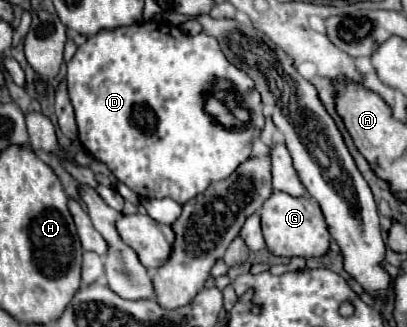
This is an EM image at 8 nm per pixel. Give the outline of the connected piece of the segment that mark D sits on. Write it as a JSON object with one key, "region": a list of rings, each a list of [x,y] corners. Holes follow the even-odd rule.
{"region":[[[141,22],[115,30],[101,30],[87,38],[67,62],[69,98],[75,108],[79,142],[99,162],[103,162],[119,182],[129,186],[141,198],[173,198],[179,204],[201,194],[209,184],[225,180],[239,164],[243,164],[251,150],[249,142],[259,136],[259,120],[263,102],[255,90],[255,82],[237,66],[233,66],[219,48],[217,38],[201,32],[189,36],[179,32],[177,26]],[[211,78],[227,78],[239,90],[239,102],[251,112],[251,126],[241,130],[223,130],[215,126],[211,116],[203,110],[203,90],[211,86]]]}

